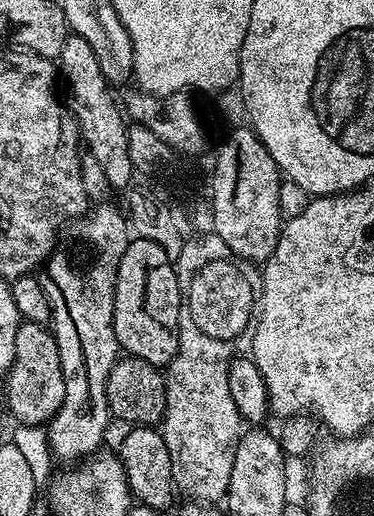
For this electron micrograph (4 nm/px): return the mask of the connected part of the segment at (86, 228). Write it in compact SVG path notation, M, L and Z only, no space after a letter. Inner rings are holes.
M96 203L83 215L73 217L58 233L58 244L52 250L42 269L40 285L50 303L52 319L50 328L58 343L58 355L62 363L62 375L66 383L66 393L60 409L53 414L46 426L48 445L52 453L64 463L76 463L87 459L101 448L104 432L108 429L110 414L106 399L106 379L116 365L121 352L118 339L114 335L112 320L114 319L114 291L116 290L116 271L122 255L130 240L130 221L122 212L119 213L109 203Z

